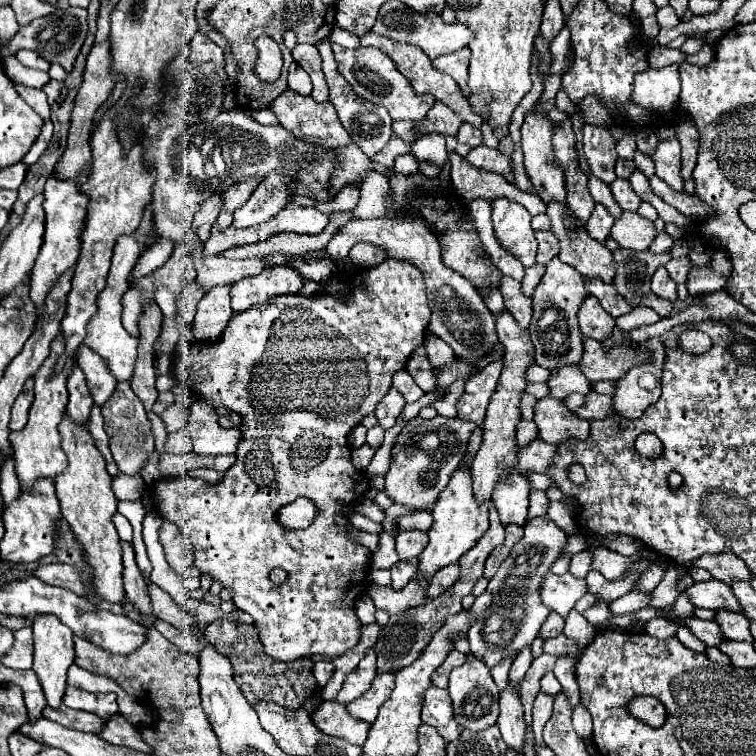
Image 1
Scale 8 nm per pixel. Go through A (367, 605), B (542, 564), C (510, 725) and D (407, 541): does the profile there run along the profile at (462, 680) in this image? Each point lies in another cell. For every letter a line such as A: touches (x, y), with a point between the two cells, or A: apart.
A: apart
B: touches (484, 662)
C: touches (498, 706)
D: apart

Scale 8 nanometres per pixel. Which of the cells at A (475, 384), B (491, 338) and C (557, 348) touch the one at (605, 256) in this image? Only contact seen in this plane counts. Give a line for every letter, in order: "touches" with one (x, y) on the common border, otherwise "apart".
A: apart
B: apart
C: touches (571, 267)

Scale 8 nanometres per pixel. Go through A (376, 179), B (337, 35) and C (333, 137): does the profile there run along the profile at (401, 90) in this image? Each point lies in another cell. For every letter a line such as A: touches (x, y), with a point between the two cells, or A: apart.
A: apart
B: touches (345, 47)
C: apart

